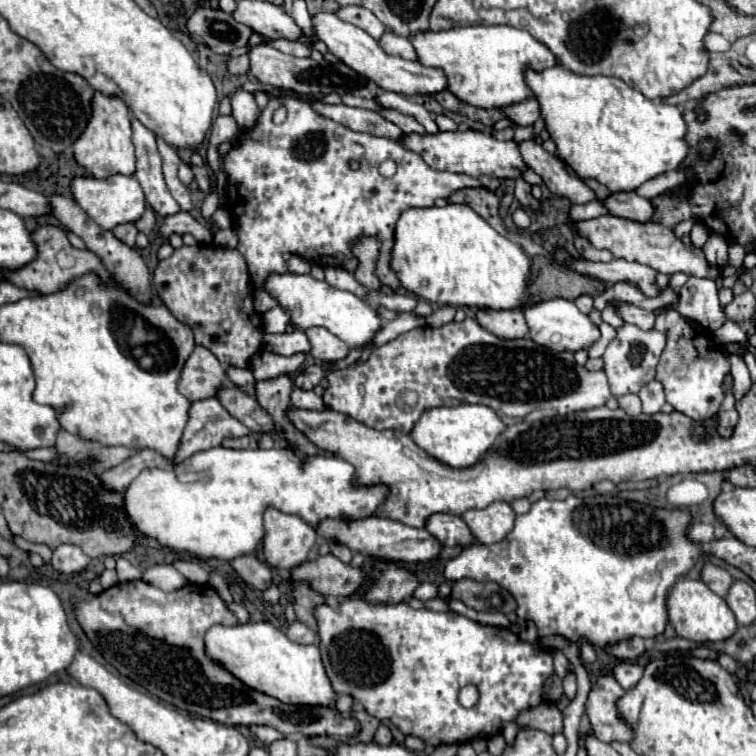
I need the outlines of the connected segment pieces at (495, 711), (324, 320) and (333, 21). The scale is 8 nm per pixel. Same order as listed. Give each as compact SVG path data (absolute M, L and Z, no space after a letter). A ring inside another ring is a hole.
M351 597L351 599L345 599L339 603L337 609L329 607L327 603L321 603L315 607L313 611L315 619L317 619L317 633L319 633L319 651L321 651L321 659L323 659L323 665L325 665L325 671L327 671L327 677L331 679L331 685L335 689L335 693L347 693L351 695L355 701L359 701L365 711L377 719L389 719L391 723L395 723L403 735L413 735L413 737L419 737L423 739L427 745L439 745L439 743L465 743L465 741L471 741L473 737L491 737L495 733L499 733L501 729L501 723L503 721L513 721L517 717L519 711L527 709L527 707L533 707L533 705L539 705L543 701L543 683L545 679L553 673L553 657L549 651L541 649L541 647L533 647L531 643L525 643L521 641L511 629L501 629L501 627L489 627L489 625L479 625L459 613L437 613L437 611L431 611L431 609L413 609L409 607L407 603L397 603L397 605L385 605L385 603L369 603L365 597ZM465 685L477 685L479 687L479 703L471 709L465 709L459 705L457 701L457 695L459 691L465 687Z
M291 271L285 273L271 273L265 279L265 291L289 313L291 323L299 329L309 327L325 327L339 339L343 339L349 347L359 347L375 337L381 327L381 319L363 299L349 291L341 291L331 287L325 281L317 281L311 275L297 275Z
M319 11L317 15L313 15L313 29L315 29L317 39L327 45L329 53L333 53L339 61L343 61L347 67L351 67L359 75L375 81L383 91L393 91L393 93L401 93L401 95L415 95L415 93L433 95L437 91L443 91L447 85L443 71L423 67L417 61L405 61L401 57L383 53L371 35L367 35L363 29L339 19L335 13Z

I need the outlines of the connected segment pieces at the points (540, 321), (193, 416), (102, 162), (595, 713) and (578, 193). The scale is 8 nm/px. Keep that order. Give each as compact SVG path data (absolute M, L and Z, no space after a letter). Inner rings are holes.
M549 299L549 301L541 301L535 305L527 305L525 307L525 321L529 327L529 339L543 345L543 347L551 347L553 351L579 351L579 349L587 349L589 345L593 345L599 339L599 329L591 325L589 315L583 315L573 301L567 299Z
M199 399L199 403L191 401L189 421L173 463L179 465L197 451L219 447L225 437L243 435L249 435L249 429L231 417L217 399Z
M95 93L91 101L91 119L83 131L83 135L73 143L75 159L81 167L85 167L93 177L103 179L115 173L133 175L135 173L135 151L131 143L131 113L129 107L119 97L109 97L103 93Z
M599 675L597 685L591 685L585 713L589 715L591 729L599 741L629 743L633 739L631 729L617 717L615 701L625 693L623 687L611 675Z
M521 141L517 143L527 167L531 167L547 185L551 193L567 197L571 203L589 203L595 199L595 193L575 177L569 177L563 169L563 161L547 153L535 141Z

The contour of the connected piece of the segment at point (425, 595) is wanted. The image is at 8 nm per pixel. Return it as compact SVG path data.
M421 583L421 585L415 589L413 597L421 599L421 601L433 599L433 597L437 597L437 585L433 585L433 583Z

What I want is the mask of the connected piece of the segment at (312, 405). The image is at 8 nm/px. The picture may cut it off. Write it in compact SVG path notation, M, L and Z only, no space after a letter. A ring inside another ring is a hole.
M293 387L291 403L293 407L299 407L299 409L317 409L317 411L325 409L323 399L319 395L315 395L313 391L299 391L299 387Z

